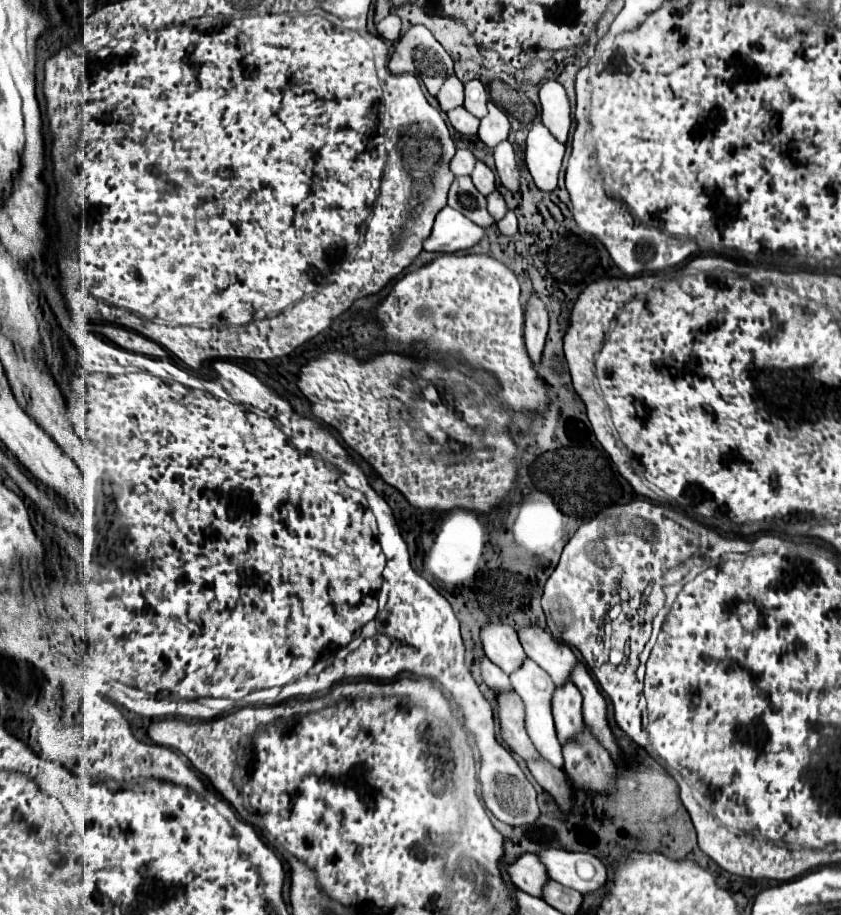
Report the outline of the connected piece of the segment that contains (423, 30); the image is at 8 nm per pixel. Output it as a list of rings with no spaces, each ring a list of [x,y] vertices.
[[[415,25],[409,31],[405,31],[405,35],[395,43],[395,53],[389,59],[389,69],[395,75],[401,75],[401,73],[417,75],[425,83],[427,91],[433,97],[437,97],[439,87],[443,85],[443,79],[447,79],[447,75],[453,75],[453,59],[443,49],[443,45],[431,35],[431,31],[427,27]]]

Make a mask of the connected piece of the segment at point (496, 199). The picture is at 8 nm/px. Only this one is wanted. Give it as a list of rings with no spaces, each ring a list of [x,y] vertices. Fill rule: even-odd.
[[[493,191],[493,193],[487,197],[487,209],[489,209],[489,213],[491,213],[491,217],[493,217],[495,221],[503,219],[503,215],[509,211],[509,207],[507,207],[507,203],[505,203],[505,199],[501,197],[499,191]]]

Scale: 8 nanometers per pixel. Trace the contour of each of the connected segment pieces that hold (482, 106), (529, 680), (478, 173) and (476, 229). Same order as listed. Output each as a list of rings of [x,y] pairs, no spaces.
[[[481,81],[465,83],[465,109],[471,115],[475,115],[477,119],[483,119],[483,115],[487,115],[487,101],[489,101],[489,95]]]
[[[527,659],[519,671],[511,673],[511,683],[517,691],[517,695],[523,699],[525,703],[525,711],[527,711],[527,733],[535,745],[535,749],[541,753],[543,759],[547,759],[553,767],[563,769],[563,755],[561,755],[561,743],[557,741],[555,735],[555,725],[553,725],[553,715],[551,715],[551,695],[555,693],[555,683],[551,681],[551,677],[537,667],[531,659]]]
[[[477,161],[471,179],[473,179],[475,187],[479,189],[479,193],[483,193],[485,197],[495,189],[495,175],[493,175],[493,171],[485,163],[481,163],[481,161]]]
[[[445,207],[437,215],[433,231],[423,247],[429,253],[457,253],[475,247],[483,239],[485,231],[479,225],[459,215],[459,211]]]

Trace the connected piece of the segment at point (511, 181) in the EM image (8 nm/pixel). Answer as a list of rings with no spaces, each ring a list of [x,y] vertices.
[[[503,141],[495,147],[493,151],[495,155],[495,165],[497,165],[497,175],[503,183],[505,189],[509,189],[511,193],[519,193],[521,183],[519,183],[519,167],[515,161],[515,151],[511,147],[509,141]]]

